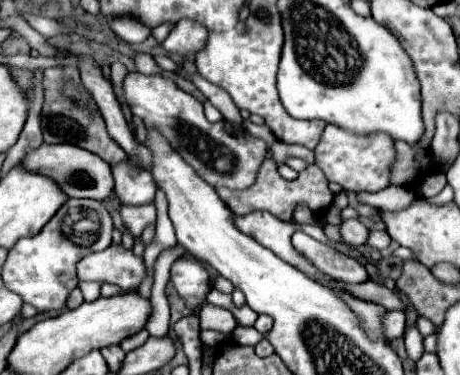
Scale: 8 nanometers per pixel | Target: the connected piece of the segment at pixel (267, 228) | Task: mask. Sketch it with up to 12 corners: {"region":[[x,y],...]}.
{"region":[[267,211],[235,215],[235,227],[319,283],[321,275],[291,245],[295,225]]}

